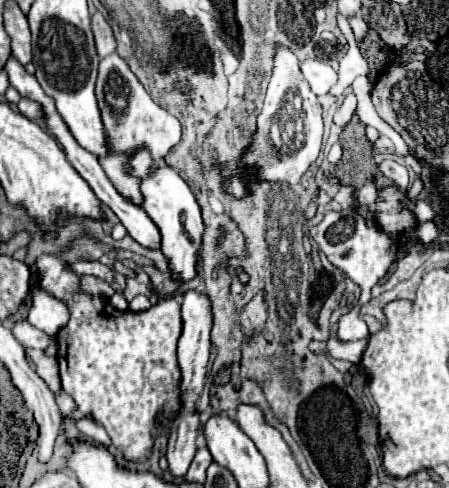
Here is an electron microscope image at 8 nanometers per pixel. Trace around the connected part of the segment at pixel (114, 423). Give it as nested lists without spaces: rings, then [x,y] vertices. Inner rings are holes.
[[[42,255],[36,259],[40,271],[40,289],[48,291],[52,297],[64,301],[70,309],[70,321],[58,333],[57,360],[60,363],[62,389],[74,397],[78,409],[74,417],[92,415],[104,425],[112,443],[124,451],[124,457],[132,461],[144,461],[152,447],[152,427],[158,411],[164,409],[168,415],[176,415],[180,409],[180,369],[176,361],[176,343],[180,337],[180,303],[176,297],[160,299],[144,313],[116,311],[106,299],[88,297],[78,293],[78,275],[66,269],[66,263]]]

